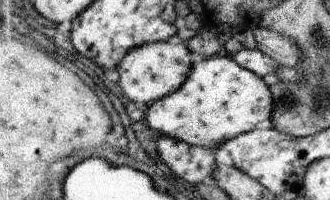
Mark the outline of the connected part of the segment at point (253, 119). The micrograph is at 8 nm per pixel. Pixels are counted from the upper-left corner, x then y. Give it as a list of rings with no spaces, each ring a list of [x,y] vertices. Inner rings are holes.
[[[228,53],[210,58],[198,58],[191,77],[177,93],[156,101],[148,108],[148,123],[158,135],[186,141],[195,146],[219,148],[227,141],[257,129],[256,125],[271,119],[274,95],[263,79],[250,69],[239,65]]]

